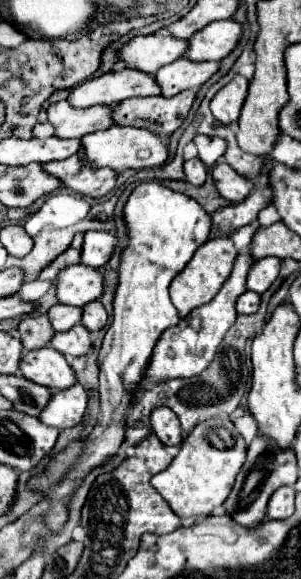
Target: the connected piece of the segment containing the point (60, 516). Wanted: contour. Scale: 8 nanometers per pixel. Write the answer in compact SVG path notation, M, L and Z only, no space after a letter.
M143 182L131 192L123 206L123 220L127 226L127 246L121 252L119 262L119 284L113 298L113 322L105 332L97 358L101 416L87 440L83 458L79 458L65 480L59 482L47 496L51 500L47 526L53 532L57 532L67 520L65 504L71 498L75 484L79 484L79 478L117 454L125 436L123 422L125 412L131 406L131 390L141 380L141 372L147 366L161 332L181 320L169 298L169 284L173 276L185 268L195 250L207 242L211 232L211 214L207 214L197 200L157 182Z

